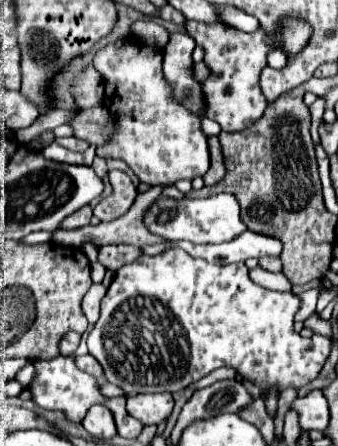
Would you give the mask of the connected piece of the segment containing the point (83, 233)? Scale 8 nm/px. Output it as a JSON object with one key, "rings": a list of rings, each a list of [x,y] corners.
{"rings":[[[158,185],[158,187],[150,187],[150,189],[144,191],[144,193],[138,193],[138,197],[136,197],[134,205],[130,207],[130,211],[128,211],[124,217],[120,217],[120,219],[112,221],[112,223],[98,223],[96,227],[94,227],[94,225],[86,225],[86,227],[80,227],[80,229],[60,229],[60,231],[54,231],[54,241],[62,243],[62,245],[72,245],[72,247],[82,247],[84,241],[92,241],[92,243],[96,243],[98,247],[110,245],[110,243],[124,243],[124,245],[134,245],[134,247],[146,247],[146,245],[166,243],[162,237],[152,235],[152,233],[144,227],[144,221],[142,221],[144,211],[156,201],[156,197],[162,193],[162,189],[164,189],[164,185]]]}

